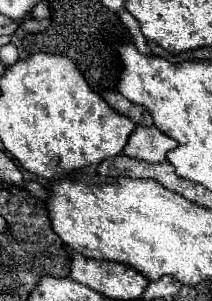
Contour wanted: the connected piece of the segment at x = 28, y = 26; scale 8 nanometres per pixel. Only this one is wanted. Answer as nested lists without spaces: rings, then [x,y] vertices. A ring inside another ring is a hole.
[[[50,18],[43,19],[43,20],[36,20],[36,19],[27,19],[25,20],[20,27],[26,33],[39,33],[44,31],[50,25]]]

